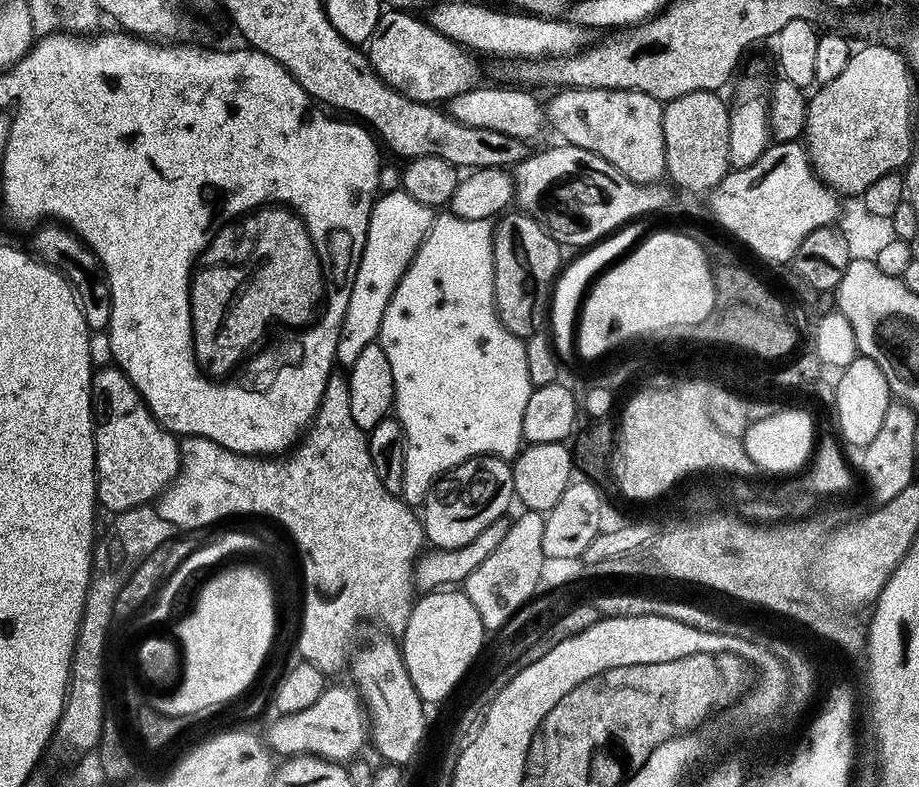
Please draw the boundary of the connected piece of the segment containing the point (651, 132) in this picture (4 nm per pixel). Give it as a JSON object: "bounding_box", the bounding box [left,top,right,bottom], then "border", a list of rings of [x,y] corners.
{"bounding_box":[546,88,667,184],"border":[[[561,88],[546,100],[546,120],[565,144],[573,144],[604,158],[635,184],[659,183],[667,173],[665,134],[662,129],[663,103],[631,88]]]}

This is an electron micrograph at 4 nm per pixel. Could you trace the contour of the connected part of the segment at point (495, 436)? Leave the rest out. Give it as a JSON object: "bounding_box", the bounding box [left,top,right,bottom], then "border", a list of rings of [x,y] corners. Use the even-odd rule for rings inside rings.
{"bounding_box":[378,214,534,506],"border":[[[451,214],[437,215],[432,221],[428,237],[422,242],[415,258],[412,259],[412,265],[408,267],[406,274],[394,290],[393,297],[386,306],[385,317],[382,318],[378,342],[382,350],[386,350],[386,358],[390,362],[390,374],[394,374],[394,390],[396,391],[394,415],[404,428],[406,438],[406,470],[404,471],[402,499],[409,506],[423,505],[424,497],[432,487],[434,478],[443,476],[454,466],[475,456],[501,456],[503,460],[511,461],[520,455],[521,447],[525,443],[522,434],[522,414],[526,414],[526,402],[530,402],[530,394],[534,385],[530,382],[530,370],[526,367],[525,341],[519,336],[510,334],[510,330],[502,326],[500,316],[496,312],[498,285],[494,278],[493,239],[492,220],[467,220]]]}

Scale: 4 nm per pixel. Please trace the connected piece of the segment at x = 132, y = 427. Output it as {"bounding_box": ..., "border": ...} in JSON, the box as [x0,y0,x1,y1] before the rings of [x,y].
{"bounding_box":[92,366,180,514],"border":[[[100,366],[93,371],[92,410],[99,507],[115,514],[151,505],[180,472],[180,440],[153,418],[152,411],[121,368]]]}

